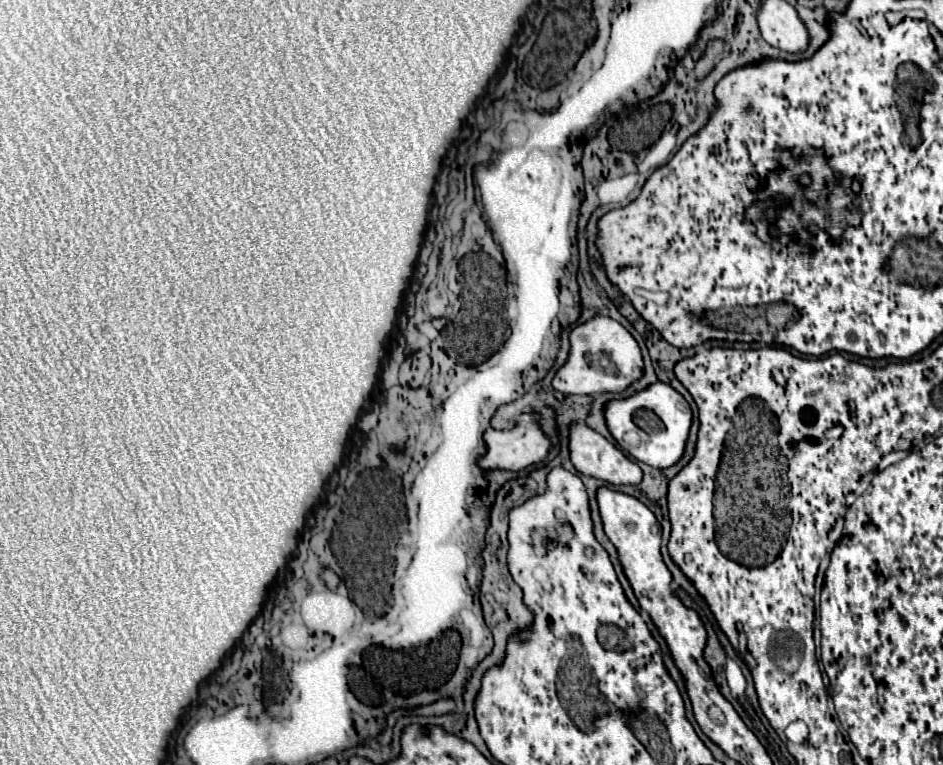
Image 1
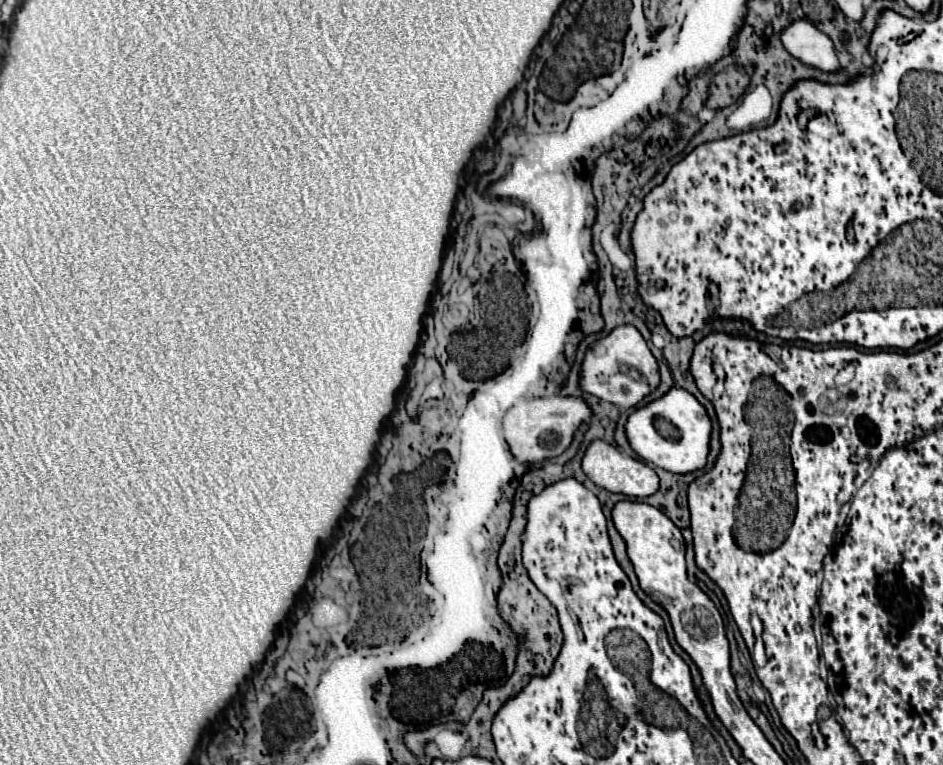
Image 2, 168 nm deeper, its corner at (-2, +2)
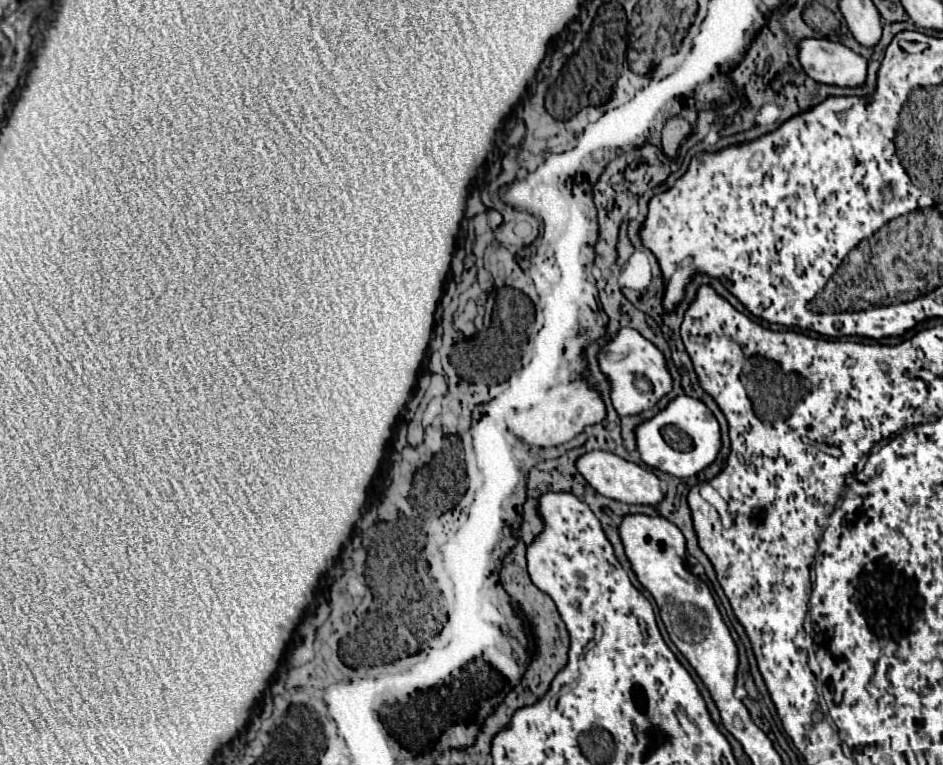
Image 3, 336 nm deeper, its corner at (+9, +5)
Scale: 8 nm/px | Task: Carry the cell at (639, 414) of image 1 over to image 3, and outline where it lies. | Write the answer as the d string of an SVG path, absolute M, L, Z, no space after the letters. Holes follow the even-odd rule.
M678 395L652 419L636 427L636 449L642 461L678 479L686 479L708 467L720 451L720 427L712 411L698 399Z

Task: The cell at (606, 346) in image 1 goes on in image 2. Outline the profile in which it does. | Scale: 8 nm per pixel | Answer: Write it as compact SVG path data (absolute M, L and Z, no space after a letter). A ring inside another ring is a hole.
M619 326L593 344L581 368L581 390L621 408L637 406L645 396L657 390L659 382L659 364L635 326Z

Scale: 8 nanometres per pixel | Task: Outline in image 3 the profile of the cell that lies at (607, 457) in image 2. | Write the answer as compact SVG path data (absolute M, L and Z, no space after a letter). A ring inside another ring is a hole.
M608 451L584 453L576 461L576 469L604 497L624 501L624 503L642 503L642 505L654 505L654 503L662 501L660 479L650 469L644 469L636 463L630 463L614 453L608 453Z

